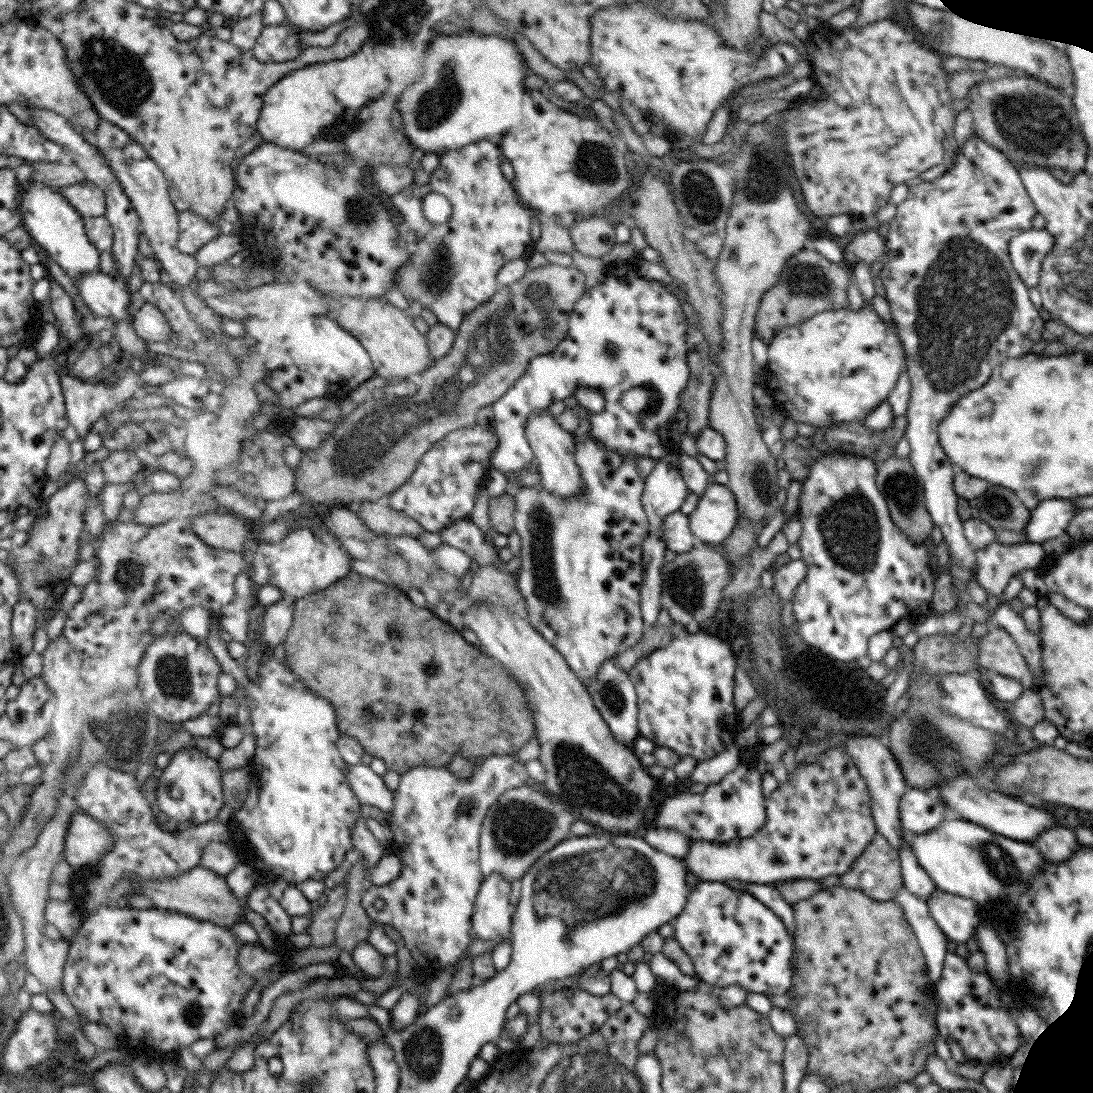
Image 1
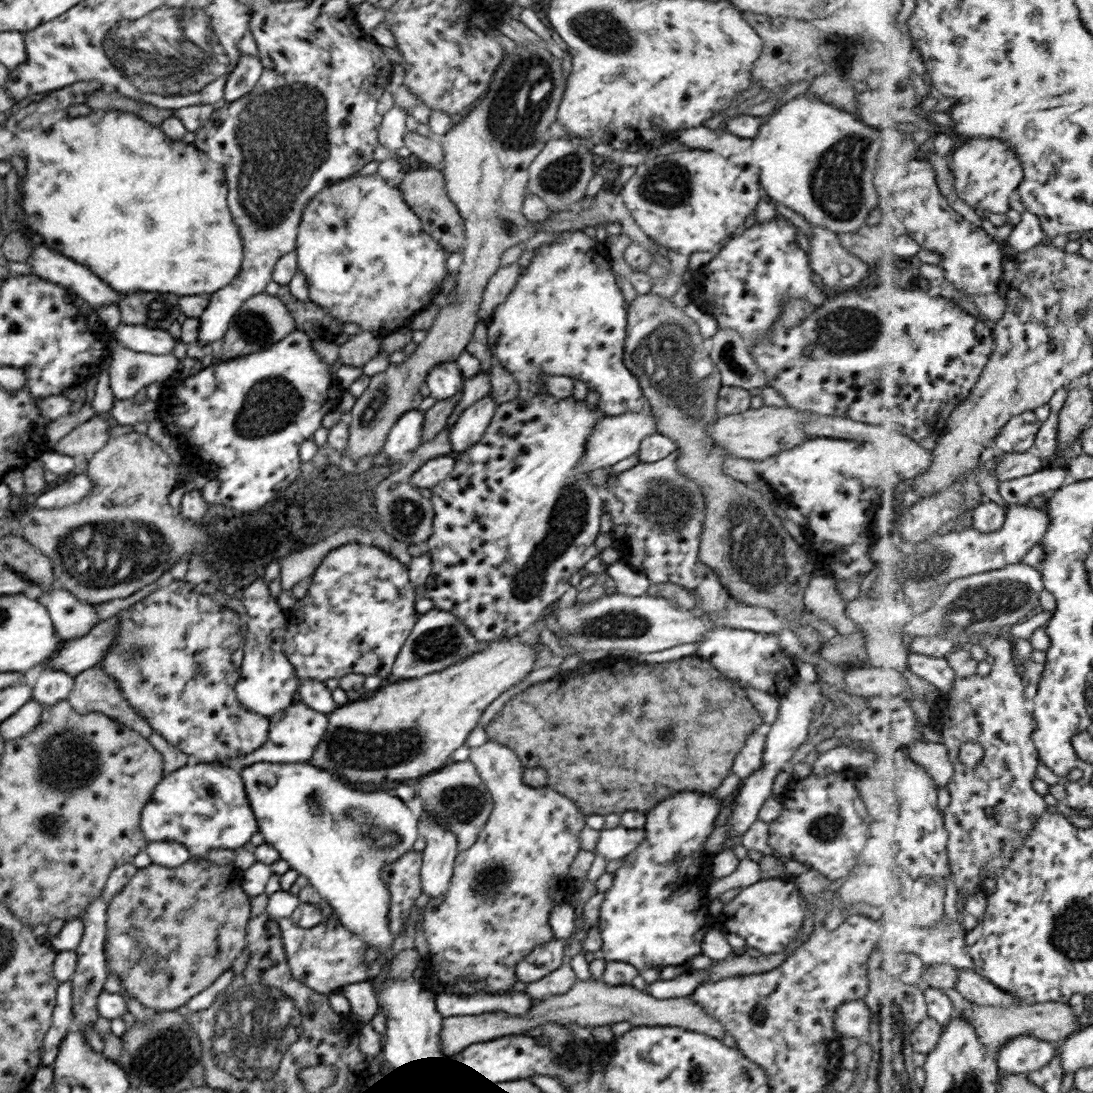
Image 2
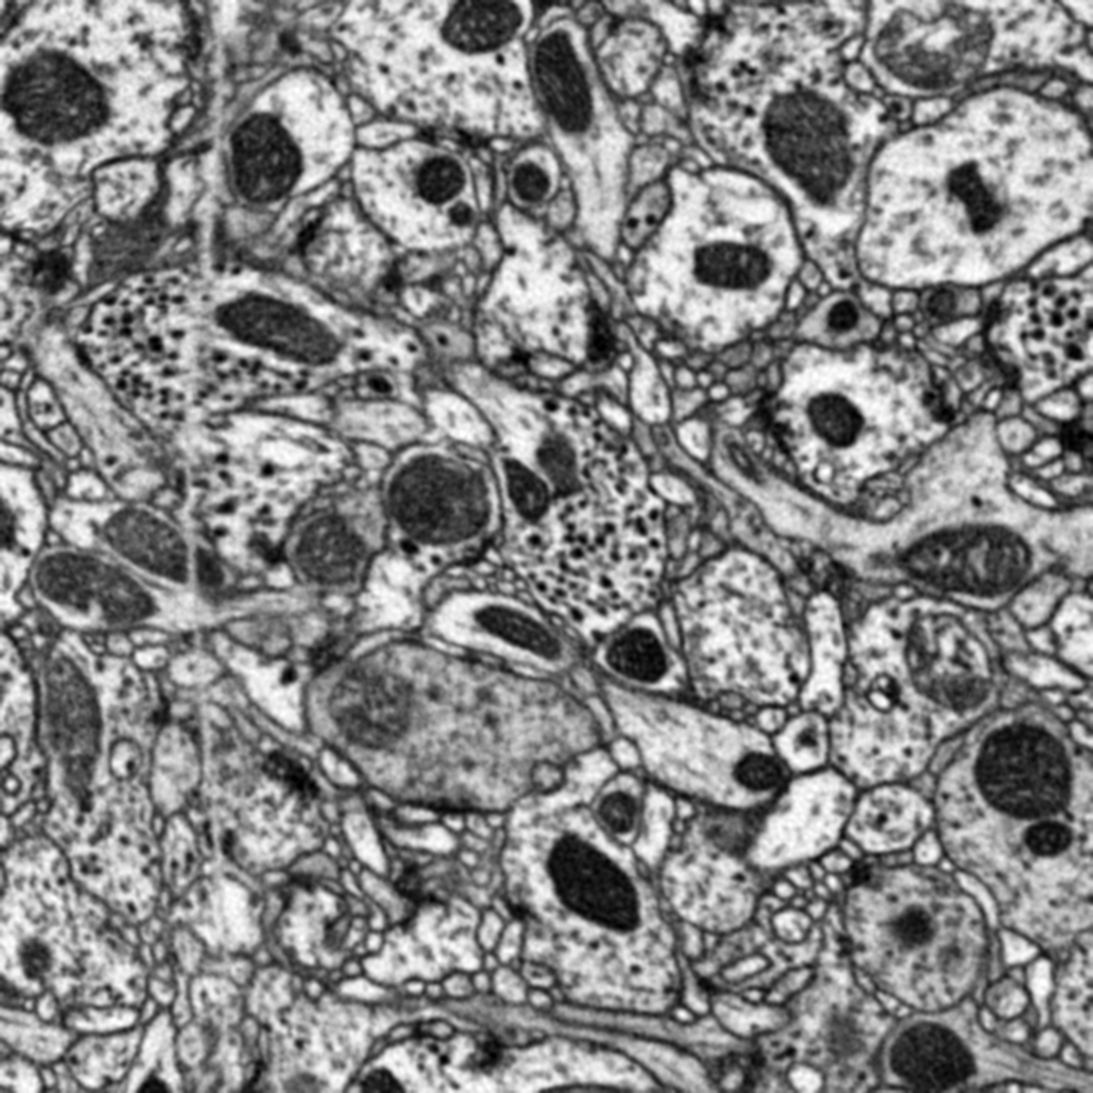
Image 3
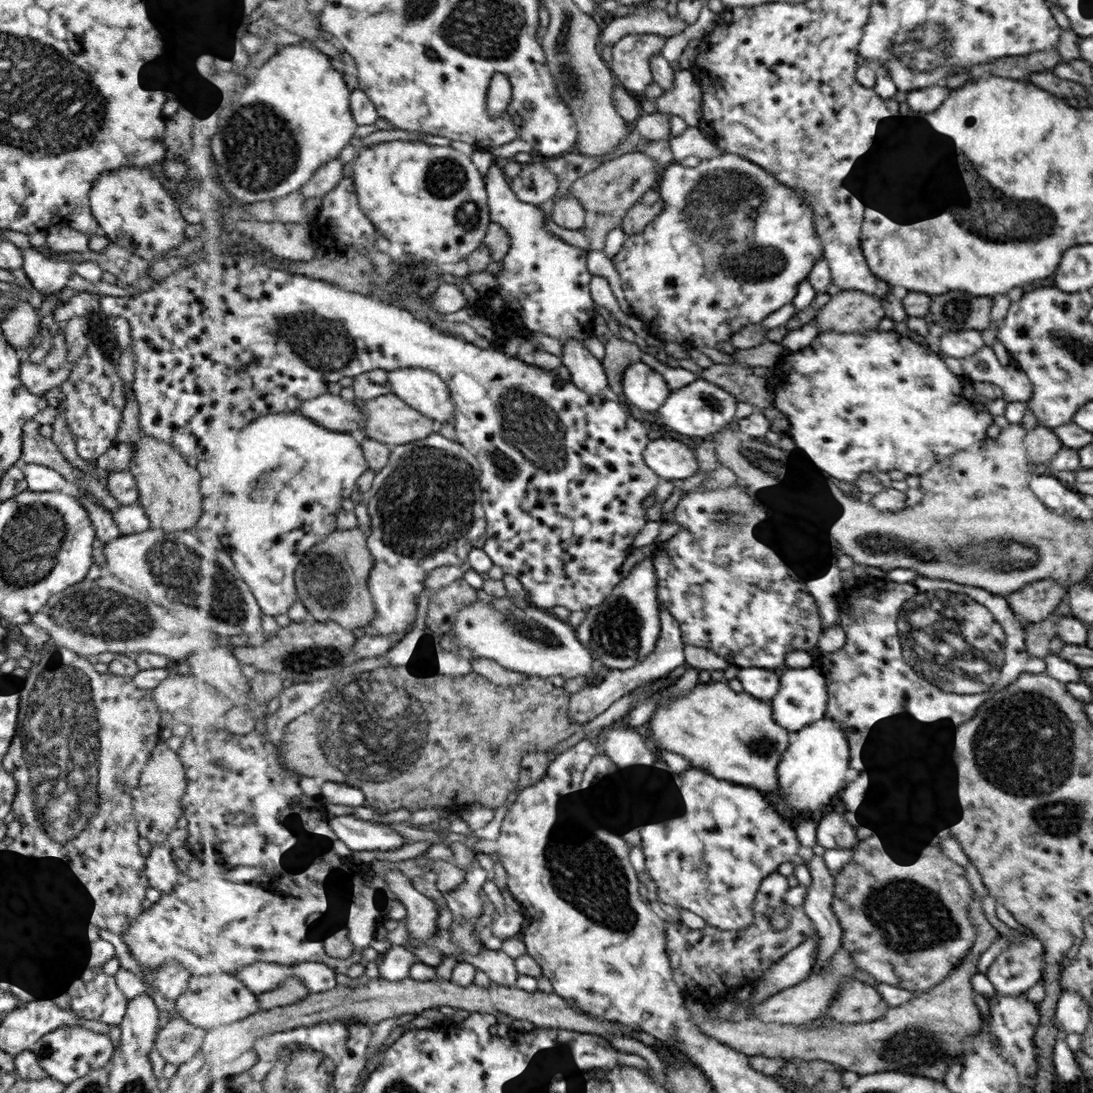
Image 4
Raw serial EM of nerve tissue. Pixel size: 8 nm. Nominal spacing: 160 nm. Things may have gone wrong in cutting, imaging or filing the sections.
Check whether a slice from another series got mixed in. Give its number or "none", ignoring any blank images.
none

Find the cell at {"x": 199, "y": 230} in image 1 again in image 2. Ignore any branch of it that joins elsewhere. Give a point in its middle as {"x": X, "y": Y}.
{"x": 1018, "y": 436}

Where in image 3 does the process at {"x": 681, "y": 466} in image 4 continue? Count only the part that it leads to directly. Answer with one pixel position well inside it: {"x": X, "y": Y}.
{"x": 677, "y": 490}

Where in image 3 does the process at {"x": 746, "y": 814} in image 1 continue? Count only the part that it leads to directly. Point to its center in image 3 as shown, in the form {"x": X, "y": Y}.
{"x": 825, "y": 692}

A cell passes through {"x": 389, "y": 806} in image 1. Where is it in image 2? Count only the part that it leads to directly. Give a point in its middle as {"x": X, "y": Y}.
{"x": 614, "y": 843}

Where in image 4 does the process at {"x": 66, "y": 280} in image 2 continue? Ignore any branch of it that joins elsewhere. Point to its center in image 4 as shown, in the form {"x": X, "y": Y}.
{"x": 1081, "y": 267}

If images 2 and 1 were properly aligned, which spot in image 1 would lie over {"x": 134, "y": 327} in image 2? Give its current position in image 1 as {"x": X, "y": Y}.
{"x": 1013, "y": 535}

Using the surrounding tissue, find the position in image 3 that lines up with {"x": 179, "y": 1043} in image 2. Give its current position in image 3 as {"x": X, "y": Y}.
{"x": 927, "y": 1048}

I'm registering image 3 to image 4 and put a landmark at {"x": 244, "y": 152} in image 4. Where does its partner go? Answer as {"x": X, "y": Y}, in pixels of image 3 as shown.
{"x": 253, "y": 154}

